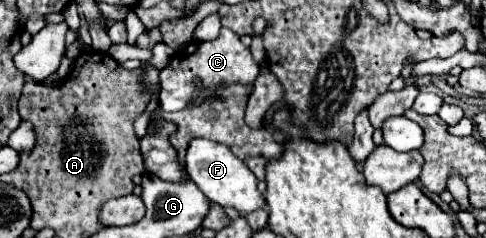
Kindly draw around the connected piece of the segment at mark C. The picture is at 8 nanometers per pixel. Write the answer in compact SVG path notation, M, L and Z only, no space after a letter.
M221 27L221 33L213 41L203 41L203 43L191 43L185 49L177 51L175 57L169 61L169 65L159 73L161 79L161 95L159 103L165 111L179 111L193 103L193 93L195 93L195 83L193 77L201 77L203 85L211 89L221 89L227 87L227 83L245 83L251 85L255 77L259 75L259 65L255 63L249 47L245 47L239 41L239 35Z

